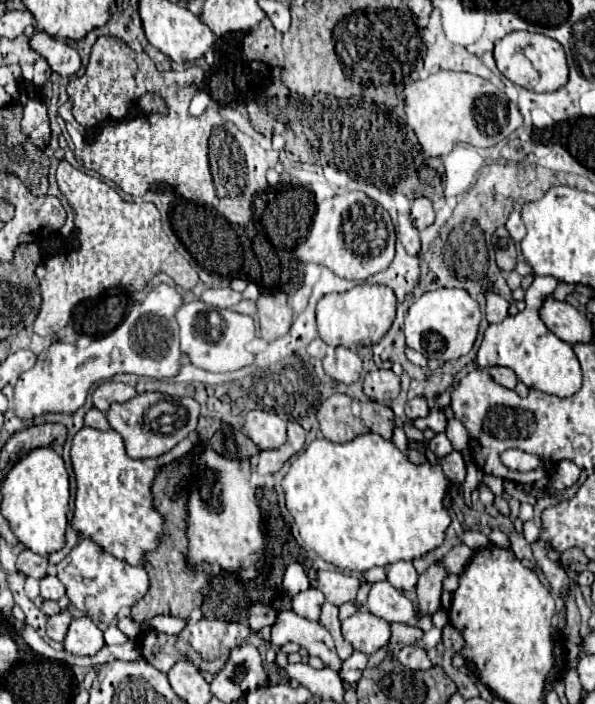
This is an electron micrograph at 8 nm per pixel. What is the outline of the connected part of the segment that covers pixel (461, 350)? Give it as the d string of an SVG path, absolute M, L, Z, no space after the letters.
M438 288L432 292L424 292L408 310L406 320L404 320L404 336L406 336L406 344L418 352L424 352L424 336L428 336L428 332L438 332L444 342L446 348L442 354L438 354L438 358L442 360L456 360L460 356L466 356L472 346L474 340L478 336L478 326L482 320L482 312L478 302L460 288Z

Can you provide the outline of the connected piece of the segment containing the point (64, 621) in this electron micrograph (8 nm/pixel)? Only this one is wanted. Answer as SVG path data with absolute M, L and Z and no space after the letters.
M64 610L64 612L60 612L60 614L52 616L52 618L48 618L48 624L46 624L48 638L52 638L56 642L62 642L64 636L66 636L66 632L68 632L70 620L72 620L72 616L70 616L68 610Z

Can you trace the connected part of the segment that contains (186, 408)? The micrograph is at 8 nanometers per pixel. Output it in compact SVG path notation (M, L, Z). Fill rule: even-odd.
M144 392L124 404L112 404L106 416L112 430L116 430L124 438L126 452L130 458L154 458L172 450L196 428L198 412L200 406L192 398L172 398L160 392Z

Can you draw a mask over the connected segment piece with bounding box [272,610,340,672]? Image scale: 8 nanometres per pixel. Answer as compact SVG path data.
M282 610L272 626L272 644L284 646L286 642L296 642L306 648L310 656L318 656L326 666L338 672L340 660L336 656L330 632L314 620L298 616L294 610Z

